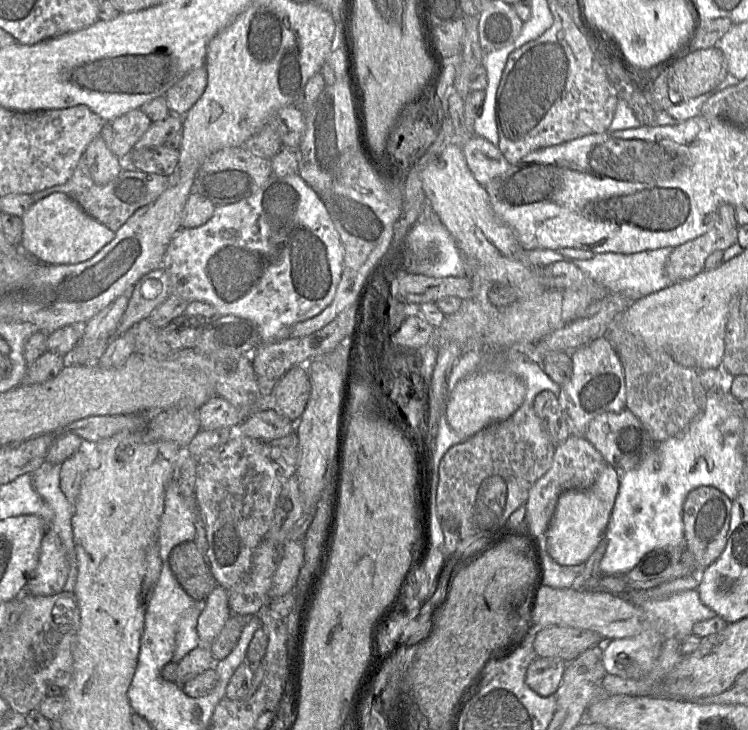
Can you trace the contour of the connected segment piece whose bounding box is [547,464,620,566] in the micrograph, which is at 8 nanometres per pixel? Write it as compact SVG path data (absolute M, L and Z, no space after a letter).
M607 464L594 485L585 490L571 489L563 492L557 501L547 532L547 552L561 565L584 563L604 537L620 485L620 472Z

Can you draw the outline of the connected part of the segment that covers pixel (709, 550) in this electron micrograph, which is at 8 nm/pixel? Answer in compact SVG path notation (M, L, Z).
M713 486L692 490L683 504L684 537L688 549L697 562L697 571L703 571L722 553L730 526L732 500Z

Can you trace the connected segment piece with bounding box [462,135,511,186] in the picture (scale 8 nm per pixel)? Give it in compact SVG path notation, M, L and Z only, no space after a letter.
M473 135L462 149L469 169L483 186L507 172L511 166L498 146L483 137Z

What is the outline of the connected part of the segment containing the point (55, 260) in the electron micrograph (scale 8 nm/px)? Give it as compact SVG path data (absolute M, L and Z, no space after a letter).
M53 193L35 202L21 217L22 251L44 264L77 264L92 258L111 242L115 232L87 214L81 206L64 193Z

